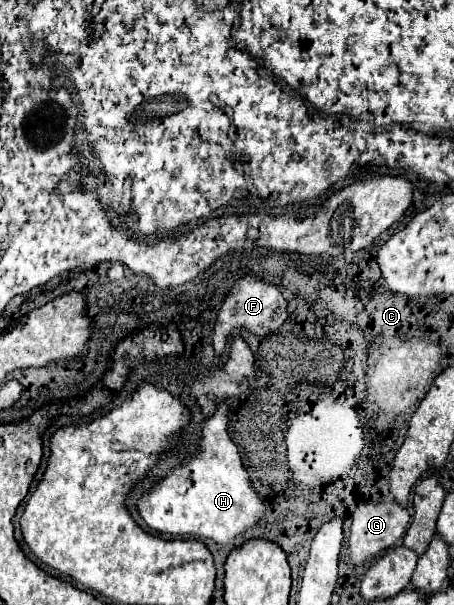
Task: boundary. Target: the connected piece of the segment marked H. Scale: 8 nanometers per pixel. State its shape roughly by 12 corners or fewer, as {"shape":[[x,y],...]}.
{"shape":[[206,420],[200,454],[138,500],[158,532],[224,546],[266,506],[228,434]]}

